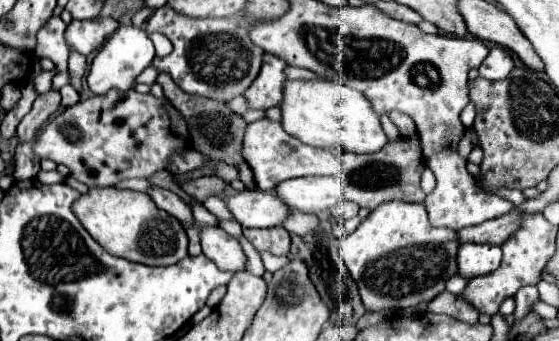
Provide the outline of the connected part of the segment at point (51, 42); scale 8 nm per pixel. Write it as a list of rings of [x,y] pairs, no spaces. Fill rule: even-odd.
[[[52,16],[36,34],[34,54],[38,58],[42,56],[50,58],[56,64],[56,72],[68,70],[68,46],[64,40],[64,30],[66,30],[66,24],[60,20],[60,16]]]

